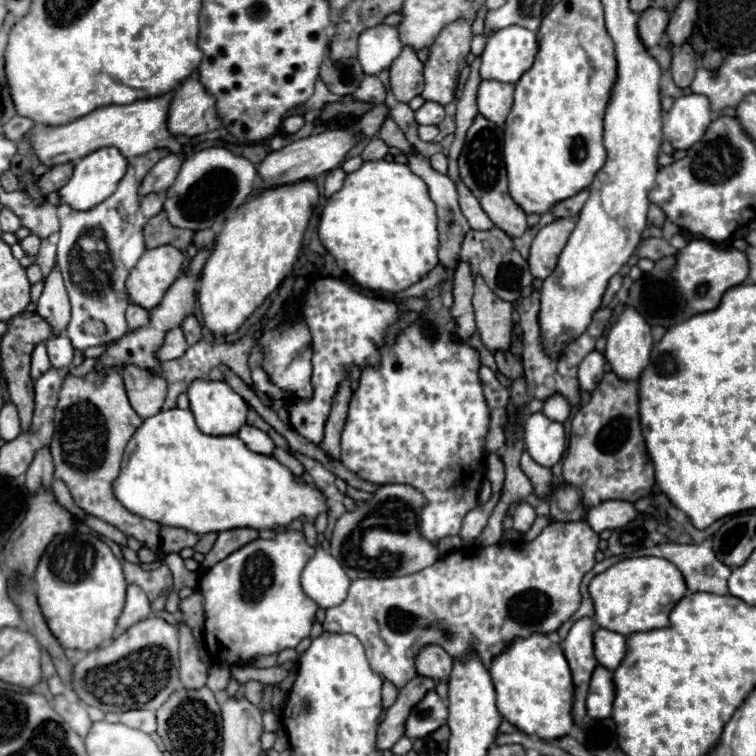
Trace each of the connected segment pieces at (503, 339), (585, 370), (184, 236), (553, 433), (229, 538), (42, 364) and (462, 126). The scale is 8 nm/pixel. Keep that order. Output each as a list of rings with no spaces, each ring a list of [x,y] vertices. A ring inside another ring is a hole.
[[[476,278],[474,288],[474,312],[476,312],[476,326],[482,344],[488,352],[508,350],[510,348],[510,334],[512,334],[512,304],[500,300],[484,280]]]
[[[590,352],[582,364],[578,366],[578,380],[580,380],[580,390],[592,392],[596,388],[596,382],[604,376],[604,356],[600,352]]]
[[[160,212],[158,216],[150,218],[144,226],[144,240],[146,240],[146,248],[156,248],[162,244],[172,244],[180,250],[186,250],[186,246],[192,242],[194,232],[192,230],[180,230],[176,226],[172,226],[166,218],[164,212]]]
[[[536,412],[524,424],[524,442],[538,464],[552,468],[566,450],[564,426],[546,418],[542,412]]]
[[[236,528],[236,530],[220,532],[214,548],[212,548],[212,550],[206,554],[206,558],[204,558],[202,568],[204,568],[204,570],[212,568],[216,562],[228,558],[228,554],[240,550],[242,546],[246,546],[248,542],[252,542],[252,540],[256,540],[256,538],[258,538],[258,532],[252,530],[252,528]]]
[[[38,344],[32,352],[32,378],[40,378],[40,374],[48,372],[52,366],[50,366],[50,360],[48,360],[48,354],[46,354],[46,344]]]
[[[474,58],[474,62],[470,64],[470,78],[462,90],[462,98],[458,100],[458,112],[456,112],[456,140],[450,146],[450,164],[448,164],[448,176],[456,182],[458,180],[458,154],[464,146],[464,136],[468,132],[468,128],[472,126],[478,108],[476,108],[476,90],[480,84],[480,76],[478,76],[478,68],[480,68],[480,58]]]

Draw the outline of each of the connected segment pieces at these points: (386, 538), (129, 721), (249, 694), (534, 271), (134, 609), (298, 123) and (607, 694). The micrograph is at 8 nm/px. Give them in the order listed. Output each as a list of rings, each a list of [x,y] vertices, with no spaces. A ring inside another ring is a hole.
[[[402,484],[380,486],[368,504],[340,516],[332,534],[330,554],[340,562],[350,580],[406,576],[418,572],[440,558],[438,544],[428,542],[428,538],[420,534],[422,508],[424,496],[416,488]]]
[[[128,710],[128,712],[122,714],[120,722],[122,722],[124,726],[142,730],[142,732],[146,732],[146,734],[156,732],[156,714],[154,714],[152,710]]]
[[[246,682],[244,684],[244,690],[246,690],[246,698],[248,698],[248,702],[252,702],[254,706],[258,706],[260,702],[262,702],[262,690],[264,690],[264,686],[260,684],[260,682]]]
[[[560,218],[560,220],[554,220],[552,224],[544,226],[536,234],[536,238],[530,246],[530,256],[528,256],[530,274],[534,278],[546,280],[550,276],[550,272],[556,268],[558,256],[560,256],[562,248],[566,246],[572,230],[574,230],[574,220]]]
[[[130,584],[128,592],[126,592],[126,606],[118,620],[118,626],[128,630],[130,626],[134,626],[136,622],[140,622],[148,616],[150,616],[150,600],[148,600],[146,592],[140,586]]]
[[[302,114],[288,116],[288,118],[284,118],[284,122],[282,122],[282,130],[284,130],[286,134],[298,132],[302,126],[304,126],[304,116],[302,116]]]
[[[596,666],[592,680],[590,680],[590,692],[586,698],[586,710],[590,718],[610,718],[612,714],[612,694],[616,694],[616,688],[612,686],[612,670],[604,666]]]

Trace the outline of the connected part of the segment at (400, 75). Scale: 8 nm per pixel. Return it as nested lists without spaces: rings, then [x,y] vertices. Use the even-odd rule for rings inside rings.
[[[402,48],[400,56],[390,66],[390,88],[398,102],[408,104],[424,88],[422,62],[412,48]]]

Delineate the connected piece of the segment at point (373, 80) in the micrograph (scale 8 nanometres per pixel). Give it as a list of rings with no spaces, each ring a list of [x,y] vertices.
[[[364,76],[364,82],[360,82],[360,86],[356,88],[356,94],[352,94],[352,98],[378,106],[378,104],[384,104],[386,88],[376,76]]]

